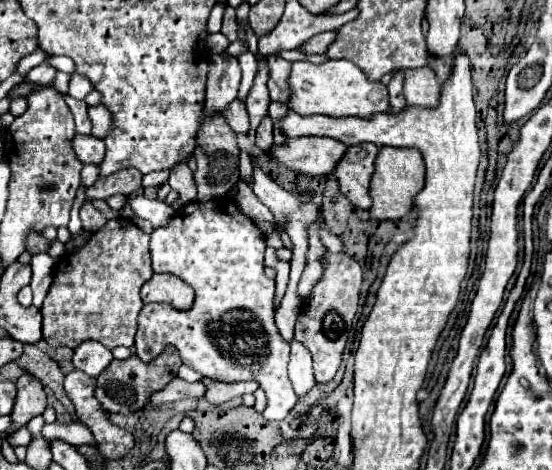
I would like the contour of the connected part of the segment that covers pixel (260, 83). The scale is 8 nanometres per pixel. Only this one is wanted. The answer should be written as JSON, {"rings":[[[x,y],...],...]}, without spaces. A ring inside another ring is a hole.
{"rings":[[[259,62],[259,72],[257,72],[255,82],[249,90],[249,96],[245,100],[249,118],[251,118],[251,130],[249,130],[251,142],[253,142],[253,126],[257,126],[257,122],[261,122],[261,118],[267,114],[269,102],[271,102],[271,98],[269,98],[269,90],[267,90],[267,66],[265,66],[265,62]]]}

